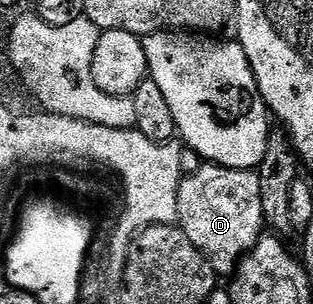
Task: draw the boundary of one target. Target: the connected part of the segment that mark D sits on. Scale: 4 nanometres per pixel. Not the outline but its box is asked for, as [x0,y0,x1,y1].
[178,165,265,277]

